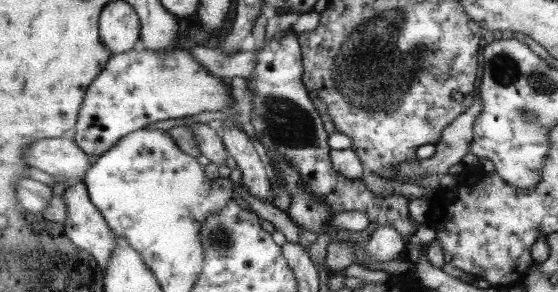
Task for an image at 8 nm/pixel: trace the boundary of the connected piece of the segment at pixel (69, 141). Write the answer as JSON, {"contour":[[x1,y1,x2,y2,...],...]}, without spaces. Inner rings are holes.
{"contour":[[74,138,40,139,26,147,27,165,41,169,53,177,67,177,66,183,73,186,81,183,90,169,89,156]]}

